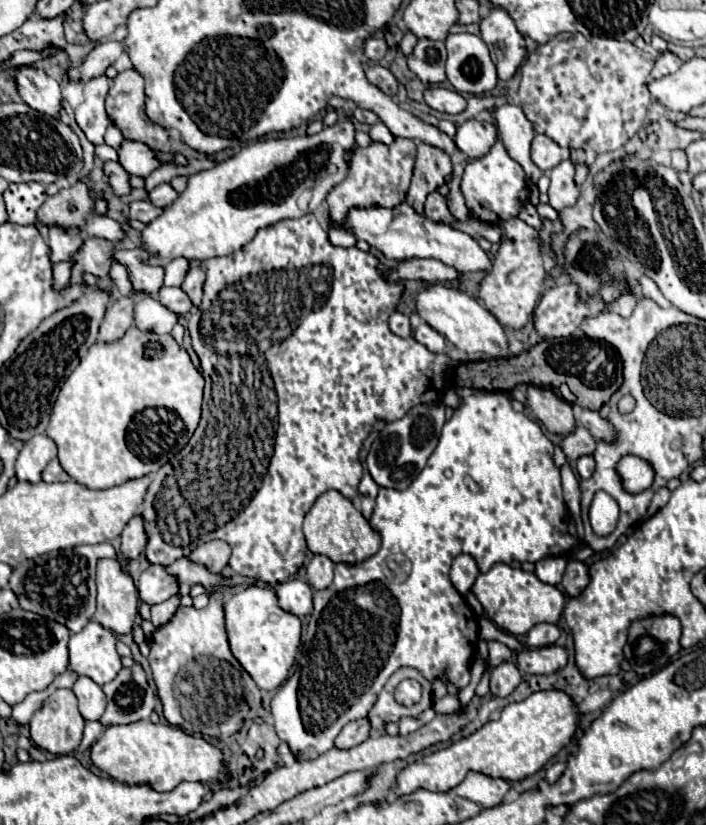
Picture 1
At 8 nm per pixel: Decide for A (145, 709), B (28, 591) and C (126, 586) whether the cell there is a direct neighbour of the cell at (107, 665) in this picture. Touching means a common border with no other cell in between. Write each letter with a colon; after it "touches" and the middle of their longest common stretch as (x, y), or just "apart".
A: touches (113, 678)
B: touches (82, 627)
C: touches (105, 627)

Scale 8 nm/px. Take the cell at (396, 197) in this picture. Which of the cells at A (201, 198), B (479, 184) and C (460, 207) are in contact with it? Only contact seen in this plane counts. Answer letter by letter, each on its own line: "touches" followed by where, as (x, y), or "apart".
A: touches (346, 173)
B: apart
C: apart

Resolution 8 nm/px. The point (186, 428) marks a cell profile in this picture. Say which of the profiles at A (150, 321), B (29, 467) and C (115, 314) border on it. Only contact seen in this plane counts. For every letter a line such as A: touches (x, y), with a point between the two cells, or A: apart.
A: touches (150, 331)
B: touches (53, 441)
C: touches (115, 340)

